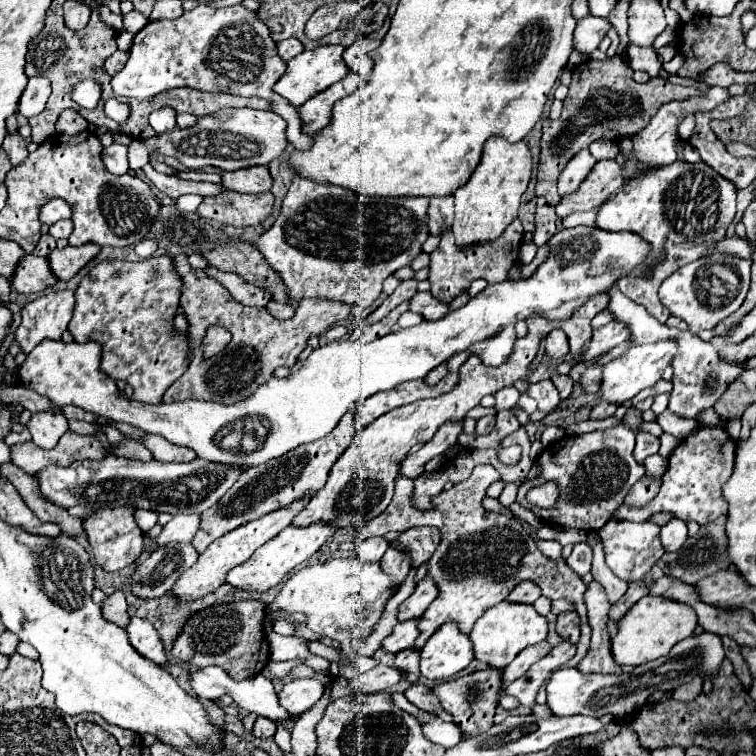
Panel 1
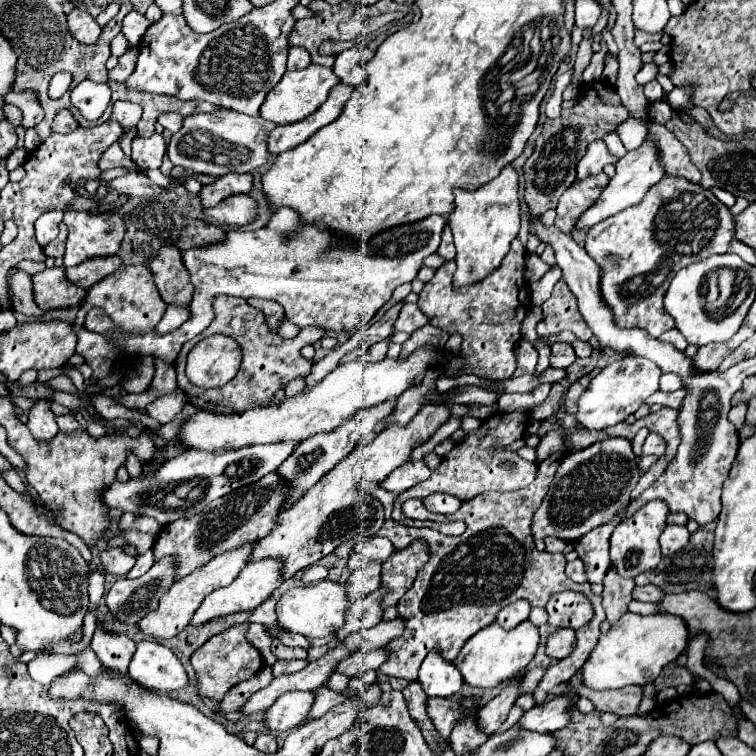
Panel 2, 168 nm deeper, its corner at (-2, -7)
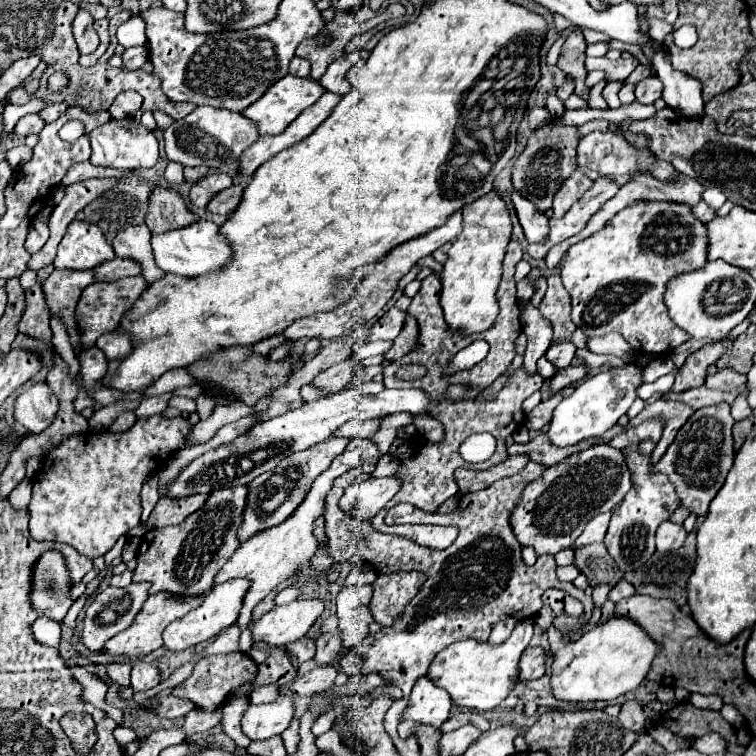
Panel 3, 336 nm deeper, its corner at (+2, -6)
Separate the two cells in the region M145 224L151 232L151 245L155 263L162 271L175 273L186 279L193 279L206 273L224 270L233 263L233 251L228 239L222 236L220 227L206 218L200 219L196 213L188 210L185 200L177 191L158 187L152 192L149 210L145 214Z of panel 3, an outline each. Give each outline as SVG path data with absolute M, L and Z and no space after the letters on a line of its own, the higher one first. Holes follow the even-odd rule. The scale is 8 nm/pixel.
M164 187L154 189L145 214L145 224L151 235L180 230L196 220L200 217L188 210L184 198L177 191Z
M206 218L187 224L186 227L180 230L155 235L151 237L151 245L155 263L162 271L175 273L175 275L180 275L180 277L185 277L186 279L193 279L206 275L206 273L224 270L225 267L228 267L228 264L233 263L232 246L230 246L228 239L222 236L220 227L216 223Z

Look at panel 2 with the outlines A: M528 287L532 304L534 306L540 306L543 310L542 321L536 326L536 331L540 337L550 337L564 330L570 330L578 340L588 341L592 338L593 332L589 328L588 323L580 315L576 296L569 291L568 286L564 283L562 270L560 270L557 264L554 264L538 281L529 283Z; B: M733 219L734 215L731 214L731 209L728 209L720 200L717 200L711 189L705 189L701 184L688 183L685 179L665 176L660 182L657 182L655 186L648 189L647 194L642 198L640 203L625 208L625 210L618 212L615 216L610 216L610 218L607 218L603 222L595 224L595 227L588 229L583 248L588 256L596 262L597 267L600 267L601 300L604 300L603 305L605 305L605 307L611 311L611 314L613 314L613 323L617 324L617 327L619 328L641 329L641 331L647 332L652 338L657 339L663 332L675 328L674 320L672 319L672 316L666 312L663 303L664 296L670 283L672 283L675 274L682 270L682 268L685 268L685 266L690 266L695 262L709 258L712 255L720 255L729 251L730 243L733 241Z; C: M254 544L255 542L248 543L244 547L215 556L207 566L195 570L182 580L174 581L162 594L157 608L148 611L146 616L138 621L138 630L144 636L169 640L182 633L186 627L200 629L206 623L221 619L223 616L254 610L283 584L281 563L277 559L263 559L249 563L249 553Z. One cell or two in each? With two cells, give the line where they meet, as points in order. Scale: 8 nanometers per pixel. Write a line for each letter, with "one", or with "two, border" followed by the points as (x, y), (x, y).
A: two, border (561, 279), (553, 286), (551, 294), (541, 304), (541, 307)
B: one
C: two, border (249, 563), (238, 572), (230, 583), (214, 590), (198, 606), (188, 620), (189, 626)

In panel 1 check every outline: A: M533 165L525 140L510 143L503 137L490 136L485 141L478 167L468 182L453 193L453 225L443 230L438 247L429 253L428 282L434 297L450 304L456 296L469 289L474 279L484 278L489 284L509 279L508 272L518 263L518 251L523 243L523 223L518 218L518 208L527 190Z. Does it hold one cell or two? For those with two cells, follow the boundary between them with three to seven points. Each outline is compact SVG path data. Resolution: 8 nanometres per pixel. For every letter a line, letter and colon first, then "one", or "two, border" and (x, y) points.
A: two, border (517, 218), (515, 217), (492, 240), (473, 242), (464, 246), (454, 241), (451, 227)

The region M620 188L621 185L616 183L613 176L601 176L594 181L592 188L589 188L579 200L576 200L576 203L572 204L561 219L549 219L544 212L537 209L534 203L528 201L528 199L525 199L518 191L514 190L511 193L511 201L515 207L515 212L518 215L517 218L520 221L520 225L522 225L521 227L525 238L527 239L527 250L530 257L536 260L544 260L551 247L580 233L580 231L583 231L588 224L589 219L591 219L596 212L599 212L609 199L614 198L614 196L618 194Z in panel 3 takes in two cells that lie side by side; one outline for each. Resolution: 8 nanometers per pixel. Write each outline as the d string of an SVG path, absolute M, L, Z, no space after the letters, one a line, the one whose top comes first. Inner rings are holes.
M601 176L594 181L584 195L573 203L561 219L549 219L549 236L545 243L527 245L532 259L544 260L550 248L583 231L589 219L602 208L609 199L618 194L621 185L613 176Z
M514 190L511 198L528 244L545 243L549 236L549 218L518 191Z

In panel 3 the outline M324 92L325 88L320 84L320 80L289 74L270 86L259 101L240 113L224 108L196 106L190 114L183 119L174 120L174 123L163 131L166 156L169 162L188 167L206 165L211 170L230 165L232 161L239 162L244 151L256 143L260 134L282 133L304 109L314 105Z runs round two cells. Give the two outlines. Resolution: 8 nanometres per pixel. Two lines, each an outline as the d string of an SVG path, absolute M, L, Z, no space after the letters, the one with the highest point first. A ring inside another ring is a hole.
M291 74L285 75L277 83L270 86L259 101L252 103L250 107L247 107L241 113L251 119L252 122L257 123L261 135L278 135L292 121L296 120L304 109L314 105L324 92L325 88L320 84L320 80L314 80L310 76L300 78Z
M196 106L183 119L174 120L163 133L169 162L188 167L206 165L211 170L230 165L232 161L239 162L244 151L260 138L257 123L252 122L243 113L210 106Z

